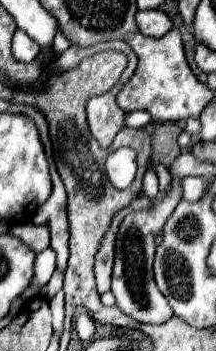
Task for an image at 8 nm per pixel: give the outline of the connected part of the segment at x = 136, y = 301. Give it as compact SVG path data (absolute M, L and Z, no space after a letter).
M172 176L172 182L162 198L154 200L152 206L148 206L146 210L130 212L118 228L118 238L114 248L114 268L112 268L112 292L116 296L116 306L138 322L162 324L170 320L172 316L172 308L168 306L166 298L160 294L160 290L154 284L152 262L154 262L154 248L156 248L154 236L164 228L168 216L174 212L176 204L182 200L180 182L182 180L178 176Z

